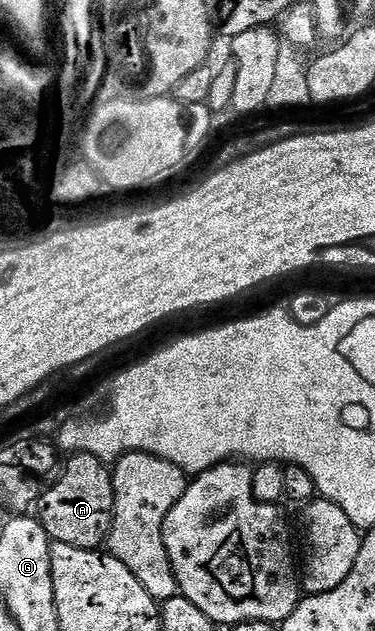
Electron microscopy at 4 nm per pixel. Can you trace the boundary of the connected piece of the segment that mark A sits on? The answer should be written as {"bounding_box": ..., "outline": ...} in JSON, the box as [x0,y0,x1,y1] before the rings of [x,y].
{"bounding_box":[38,452,114,549],"outline":[[[77,452],[67,457],[58,479],[50,490],[40,499],[38,519],[44,524],[49,537],[55,542],[66,542],[66,546],[99,549],[107,541],[108,531],[112,529],[112,507],[114,506],[114,490],[112,489],[112,473],[105,461],[94,458],[94,454]]]}

